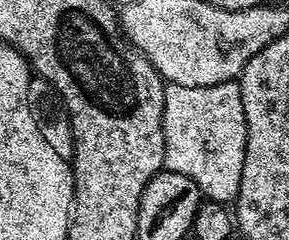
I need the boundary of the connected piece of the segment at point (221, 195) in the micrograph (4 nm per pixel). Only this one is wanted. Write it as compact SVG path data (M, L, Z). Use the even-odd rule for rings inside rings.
M240 82L220 83L210 87L166 83L163 133L164 170L183 173L192 179L199 176L202 192L213 191L211 199L217 203L229 205L236 200L239 181L243 177L247 141L247 121L243 113Z

